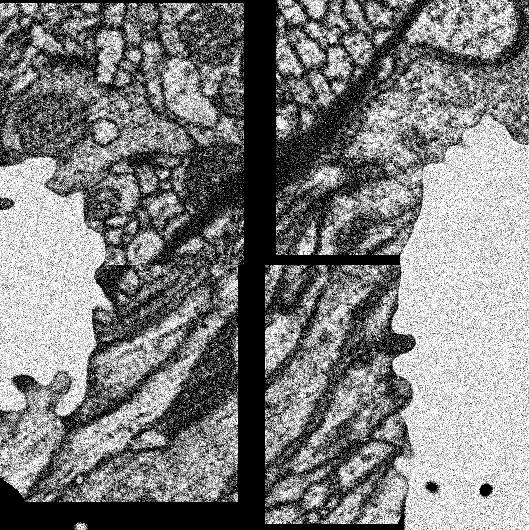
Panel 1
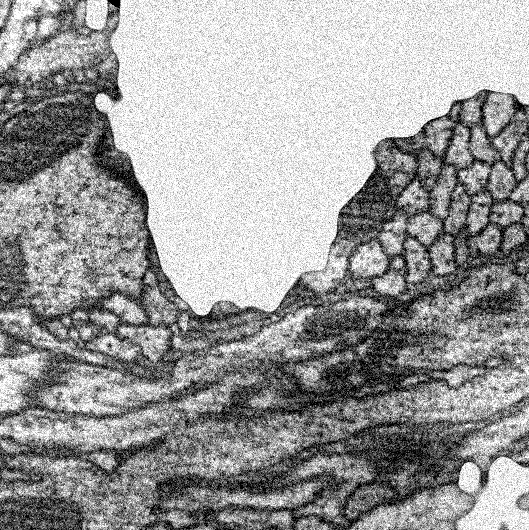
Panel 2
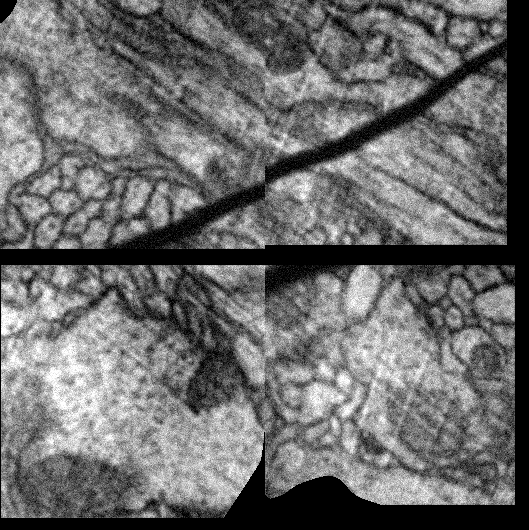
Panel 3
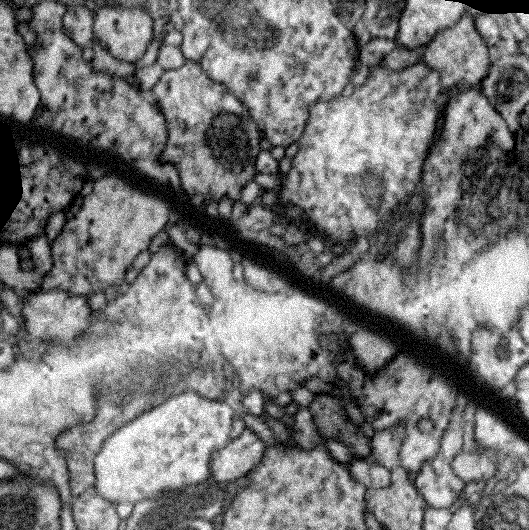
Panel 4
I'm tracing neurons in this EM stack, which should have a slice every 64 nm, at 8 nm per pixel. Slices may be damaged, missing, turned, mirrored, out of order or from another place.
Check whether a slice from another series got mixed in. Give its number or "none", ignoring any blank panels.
4

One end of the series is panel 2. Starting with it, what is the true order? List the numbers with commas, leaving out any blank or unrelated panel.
2, 1, 3

